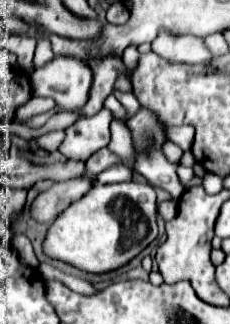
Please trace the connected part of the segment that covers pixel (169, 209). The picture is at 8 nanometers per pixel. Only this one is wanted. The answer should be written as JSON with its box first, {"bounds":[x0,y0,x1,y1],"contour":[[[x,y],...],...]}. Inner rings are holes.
{"bounds":[159,201,177,221],"contour":[[[163,201],[159,205],[159,215],[165,219],[165,221],[171,221],[175,215],[177,215],[177,201]]]}

